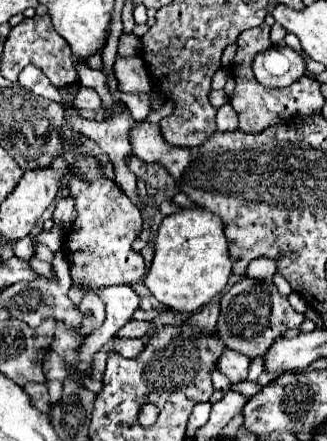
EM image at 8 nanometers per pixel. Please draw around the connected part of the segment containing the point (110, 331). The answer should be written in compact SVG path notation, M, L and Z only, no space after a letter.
M129 285L99 289L99 297L107 307L107 321L83 343L83 349L79 353L81 369L87 369L93 353L97 353L103 347L103 343L107 343L127 321L131 321L133 313L139 309L141 303L141 297Z

